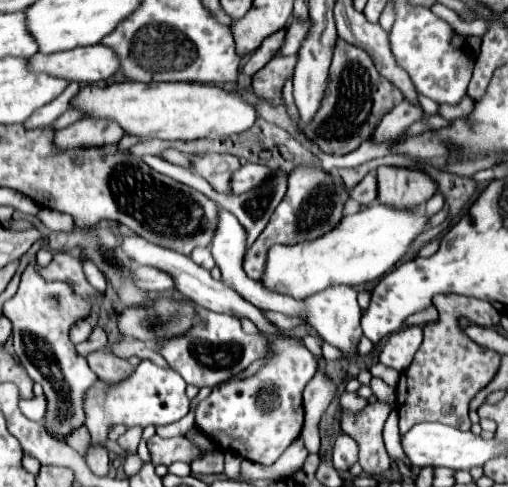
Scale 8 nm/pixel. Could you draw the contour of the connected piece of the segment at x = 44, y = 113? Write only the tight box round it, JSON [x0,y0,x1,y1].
[23,81,79,129]

